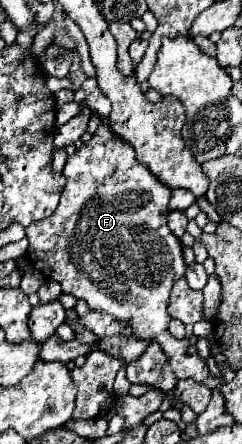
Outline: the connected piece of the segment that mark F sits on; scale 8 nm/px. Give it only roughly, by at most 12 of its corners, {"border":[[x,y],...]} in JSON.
{"border":[[100,124],[26,228],[64,294],[160,342],[206,362],[168,334],[184,276],[172,190]]}

